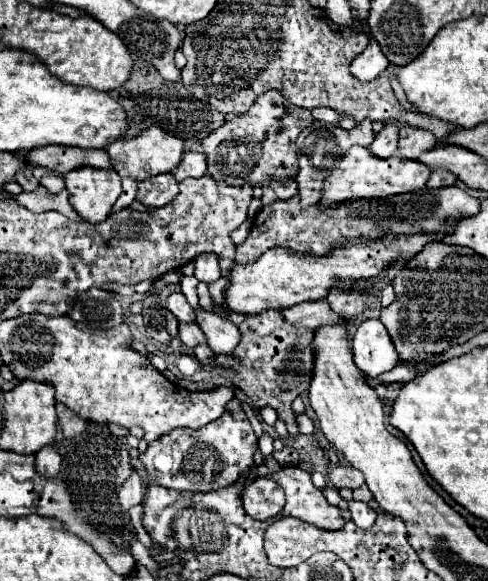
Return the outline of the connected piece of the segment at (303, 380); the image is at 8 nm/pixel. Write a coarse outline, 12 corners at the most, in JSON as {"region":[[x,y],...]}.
{"region":[[247,315],[233,359],[255,407],[299,435],[291,403],[311,379],[311,329]]}

